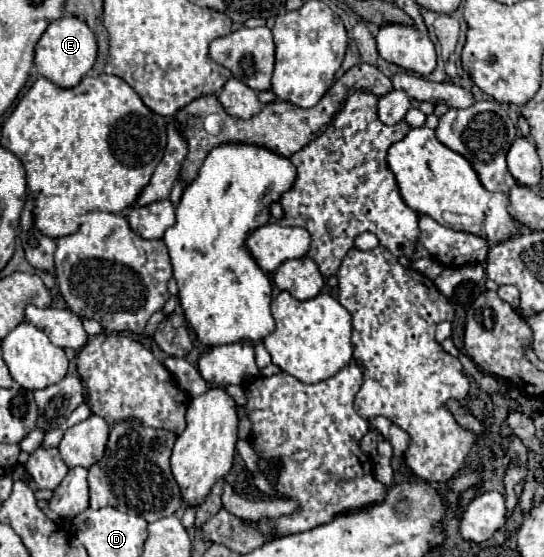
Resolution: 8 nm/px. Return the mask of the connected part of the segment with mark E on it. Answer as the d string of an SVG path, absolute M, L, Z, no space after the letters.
M64 16L54 20L36 44L34 64L38 66L38 72L62 88L76 86L82 80L82 76L94 66L94 60L96 60L96 38L92 30L86 26L86 22L82 22L76 16Z

